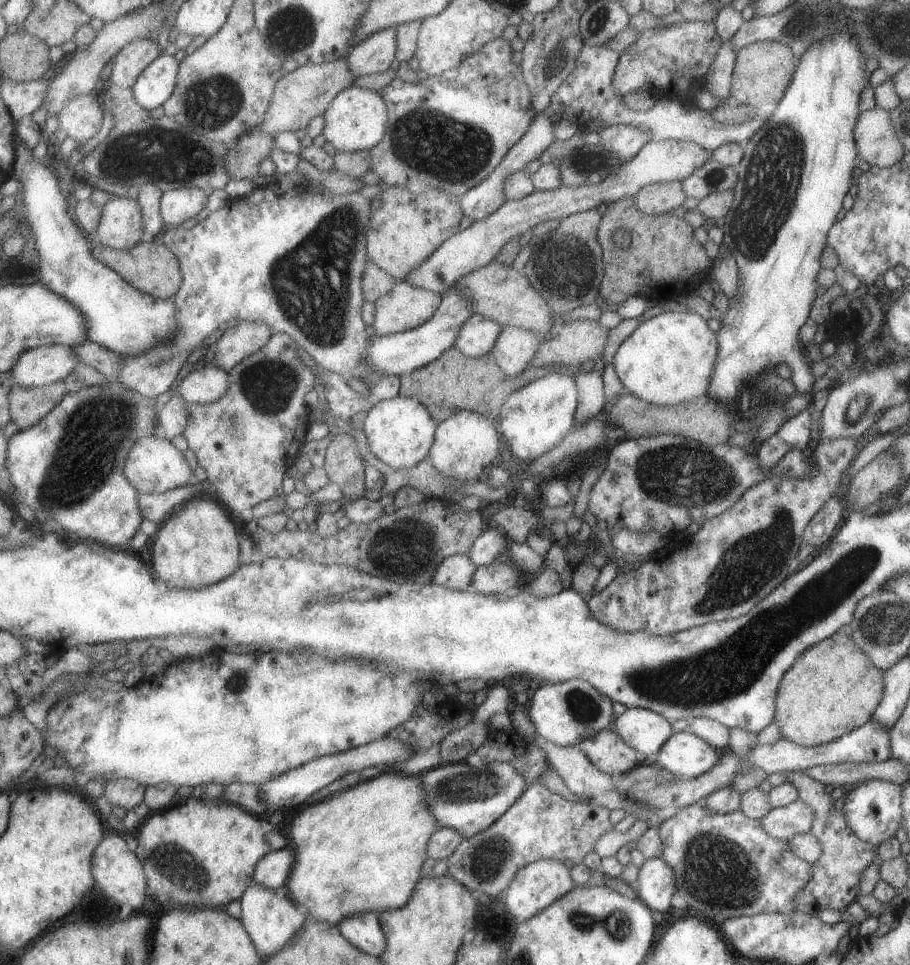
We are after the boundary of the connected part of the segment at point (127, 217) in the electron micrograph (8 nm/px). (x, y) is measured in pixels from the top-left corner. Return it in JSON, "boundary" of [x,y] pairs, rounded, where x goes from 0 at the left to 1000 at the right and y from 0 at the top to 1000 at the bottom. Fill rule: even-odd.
{"boundary":[[[126,203],[113,213],[111,232],[100,247],[102,251],[111,251],[115,255],[142,259],[142,257],[147,257],[151,253],[156,252],[158,244],[159,233],[157,232],[157,220],[155,220],[153,208]]]}

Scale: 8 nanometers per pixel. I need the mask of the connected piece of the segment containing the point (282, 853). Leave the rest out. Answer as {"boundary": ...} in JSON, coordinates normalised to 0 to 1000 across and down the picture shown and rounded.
{"boundary":[[[323,875],[311,881],[299,882],[290,890],[285,891],[280,902],[280,916],[289,916],[298,922],[311,923],[322,904],[324,893],[326,887],[324,887]]]}

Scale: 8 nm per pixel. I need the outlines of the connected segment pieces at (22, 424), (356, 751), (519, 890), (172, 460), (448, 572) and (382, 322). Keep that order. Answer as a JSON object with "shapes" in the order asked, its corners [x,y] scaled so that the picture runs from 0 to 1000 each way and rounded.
{"shapes":[[[[69,394],[43,402],[16,398],[10,408],[13,437],[19,445],[30,446],[53,431],[74,410]]],[[[423,763],[418,767],[412,767],[410,770],[388,775],[380,779],[373,779],[371,781],[355,783],[348,785],[338,792],[333,792],[329,796],[322,796],[318,800],[313,800],[311,804],[307,806],[300,806],[295,810],[285,812],[287,815],[287,825],[291,829],[293,835],[329,835],[333,833],[342,823],[362,815],[364,810],[369,810],[373,806],[380,804],[388,800],[397,800],[405,795],[415,795],[423,793],[424,798],[429,798],[430,794],[434,794],[443,788],[449,788],[458,777],[454,777],[447,769],[438,767],[438,765],[430,765],[430,763]]],[[[596,890],[573,899],[551,931],[557,939],[557,943],[568,949],[568,955],[579,954],[599,944],[599,941],[607,939],[611,933],[615,933],[621,926],[629,924],[633,918],[627,901],[625,902],[618,892]]],[[[165,451],[153,454],[146,460],[140,481],[137,481],[137,493],[154,511],[178,512],[214,499],[213,489],[210,487],[203,470],[187,457],[182,453],[174,454]]],[[[513,574],[493,576],[480,589],[477,604],[497,611],[516,612],[524,589]]],[[[446,291],[437,294],[412,314],[413,346],[424,348],[446,344],[468,336],[479,327],[488,307]]]]}

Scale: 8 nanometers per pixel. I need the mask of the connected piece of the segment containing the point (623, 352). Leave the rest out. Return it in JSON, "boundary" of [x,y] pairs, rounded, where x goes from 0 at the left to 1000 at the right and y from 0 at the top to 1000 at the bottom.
{"boundary":[[[726,323],[704,334],[676,364],[674,383],[685,403],[718,420],[748,419],[774,410],[788,369],[787,346],[759,323]]]}

